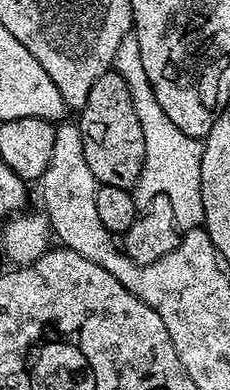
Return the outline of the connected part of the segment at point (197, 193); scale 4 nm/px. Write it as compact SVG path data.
M131 36L122 38L118 45L118 54L114 54L112 68L122 78L126 78L126 86L130 86L130 98L134 106L134 114L138 114L138 123L142 125L142 138L146 138L146 154L142 174L136 179L134 195L137 205L148 204L154 198L165 196L170 198L170 207L174 209L174 222L177 228L187 230L201 227L204 223L202 210L202 150L203 143L197 137L182 134L174 122L166 115L166 110L158 106L158 98L154 98L154 90L150 86L150 78L146 78L146 70L142 67L142 50L138 50L138 42Z

